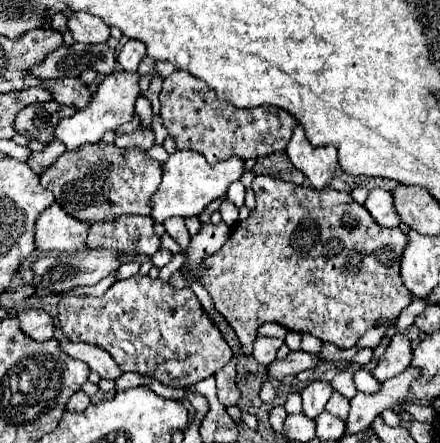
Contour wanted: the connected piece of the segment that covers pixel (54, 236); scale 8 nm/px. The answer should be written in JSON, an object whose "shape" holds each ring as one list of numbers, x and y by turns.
{"shape":[[52,203,36,219,36,249,38,251,80,251,86,247,88,227,74,217,68,217,60,205]]}

